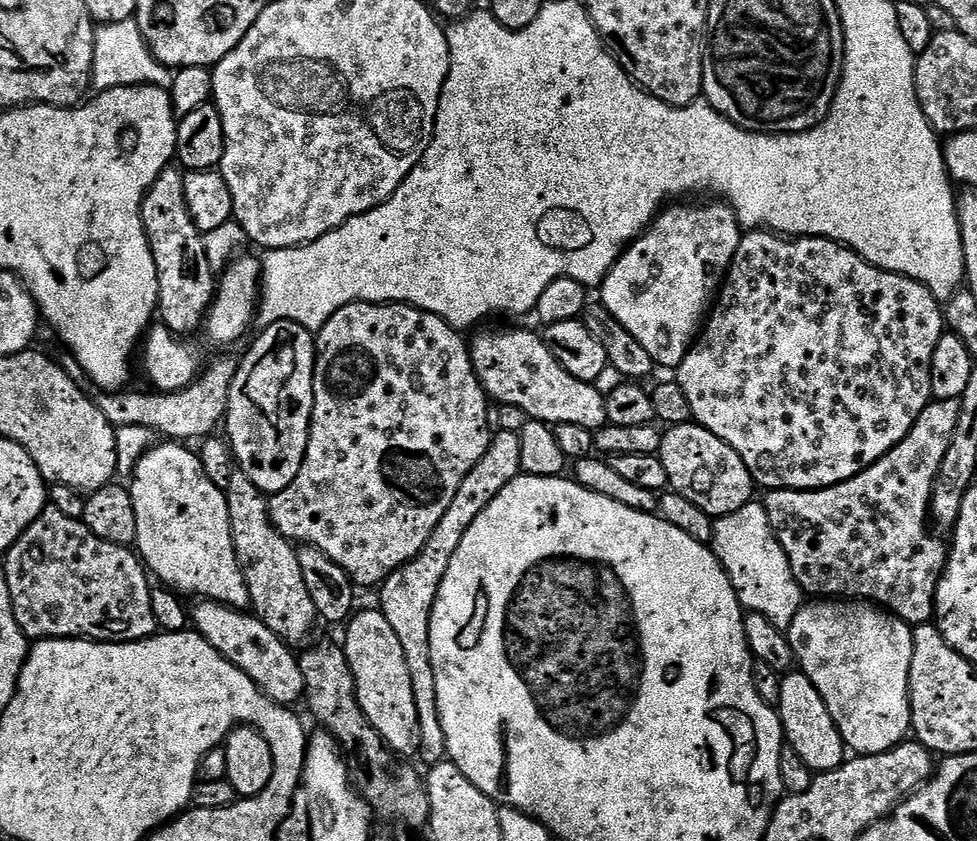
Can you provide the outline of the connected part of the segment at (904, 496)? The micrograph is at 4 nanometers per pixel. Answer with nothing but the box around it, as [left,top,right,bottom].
[763,400,959,626]

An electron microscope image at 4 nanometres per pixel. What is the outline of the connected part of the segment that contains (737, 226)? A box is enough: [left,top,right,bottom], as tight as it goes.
[598,202,742,370]

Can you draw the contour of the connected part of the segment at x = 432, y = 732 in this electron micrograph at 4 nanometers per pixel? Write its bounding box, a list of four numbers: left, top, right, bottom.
[378,431,522,766]

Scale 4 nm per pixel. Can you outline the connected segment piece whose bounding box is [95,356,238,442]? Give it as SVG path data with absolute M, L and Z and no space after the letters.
M220 356L212 365L205 367L196 381L177 392L104 392L95 397L96 405L106 414L106 418L116 428L124 426L144 426L155 434L172 442L203 441L217 431L216 427L225 423L228 414L230 386L236 377L237 357Z

